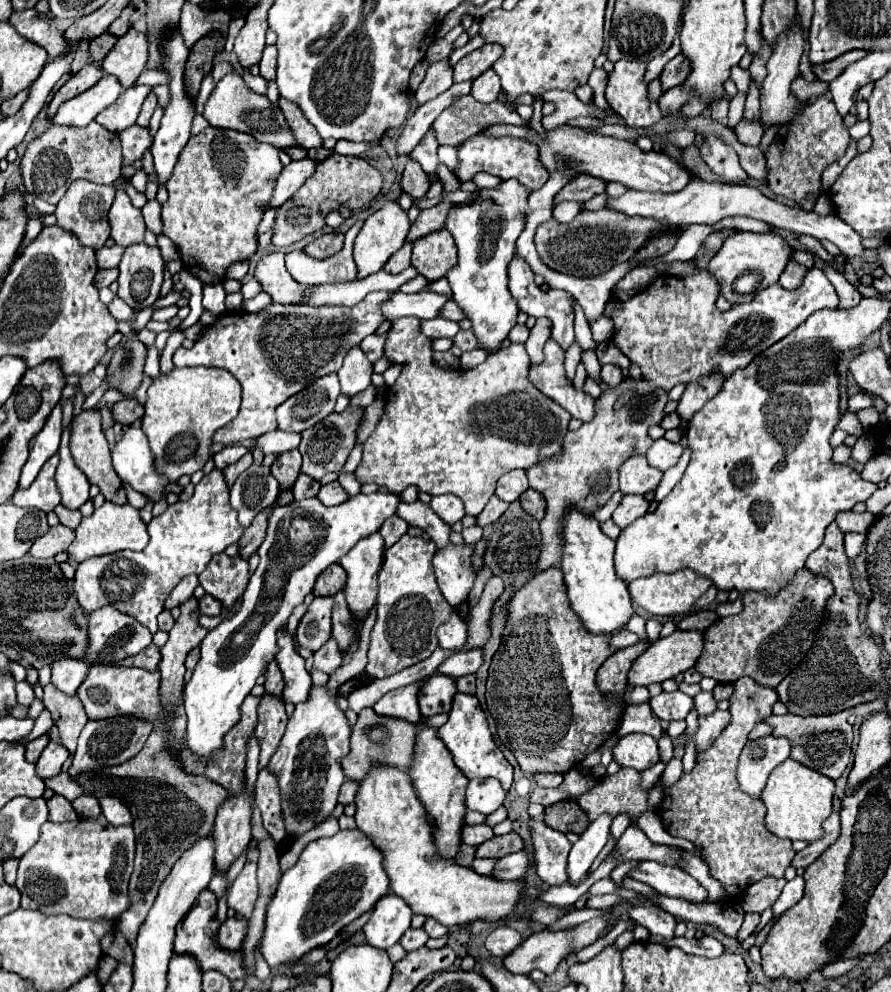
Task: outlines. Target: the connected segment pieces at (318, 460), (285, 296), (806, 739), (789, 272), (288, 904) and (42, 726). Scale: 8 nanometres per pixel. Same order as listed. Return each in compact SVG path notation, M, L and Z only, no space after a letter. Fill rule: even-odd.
M354 412L332 414L332 416L324 418L320 424L304 430L302 444L298 448L302 458L304 458L302 472L314 480L320 480L328 472L340 472L342 466L346 464L348 454L352 452L352 448L356 444L356 428L360 424L360 418L362 418L362 414L354 414Z
M268 254L264 256L254 272L262 292L266 292L272 302L278 304L304 304L308 300L308 288L292 280L284 268L284 254Z
M850 710L836 712L830 716L796 716L796 714L784 714L784 716L770 716L766 722L774 726L774 736L788 736L792 740L792 752L790 758L822 772L824 776L838 780L842 772L848 766L850 756L850 744L852 744L852 726L848 724Z
M790 260L788 266L786 266L786 270L782 272L778 284L784 290L794 290L794 288L798 288L802 284L802 280L804 280L804 266L798 264L798 262L794 262L794 260Z
M358 828L310 842L298 862L282 874L266 912L260 952L270 970L292 966L312 948L328 944L344 926L372 910L386 892L388 876L382 868L380 850Z
M44 710L44 712L34 720L34 728L32 728L32 732L30 732L30 734L26 734L24 738L16 740L16 744L28 744L30 740L34 740L34 738L42 736L48 728L52 728L52 718L50 718L50 712L48 712L48 710Z

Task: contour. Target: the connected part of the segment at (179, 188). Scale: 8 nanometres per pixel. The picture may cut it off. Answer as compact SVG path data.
M208 126L196 136L190 136L188 144L178 156L172 180L168 182L168 202L162 206L164 234L178 246L184 270L196 276L202 284L222 282L230 264L250 260L256 252L256 226L262 220L264 204L272 196L272 184L280 174L282 164L278 150L270 144L262 144L252 136L236 130L220 130Z

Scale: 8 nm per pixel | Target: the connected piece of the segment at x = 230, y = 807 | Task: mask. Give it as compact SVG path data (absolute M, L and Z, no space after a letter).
M242 790L228 798L216 816L212 838L216 842L214 852L214 870L226 874L232 862L248 848L250 844L250 796Z

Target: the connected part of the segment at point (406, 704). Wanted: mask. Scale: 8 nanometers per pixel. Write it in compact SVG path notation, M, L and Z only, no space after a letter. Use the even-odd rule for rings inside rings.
M410 684L408 688L392 690L392 692L384 694L384 698L380 698L372 706L372 710L378 716L400 718L400 720L416 724L416 720L420 720L420 712L418 712L418 704L416 704L418 690L420 690L420 684Z

